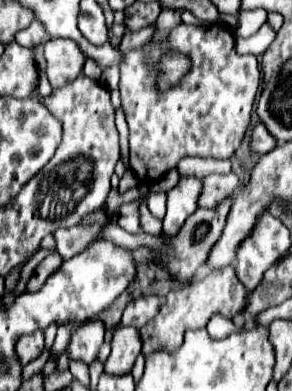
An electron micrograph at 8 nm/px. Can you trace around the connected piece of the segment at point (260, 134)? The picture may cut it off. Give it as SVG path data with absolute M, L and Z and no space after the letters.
M258 123L254 129L252 129L252 143L250 143L250 149L258 155L264 155L268 151L272 151L276 147L276 139L272 139L272 135L266 131L266 127L262 123Z

